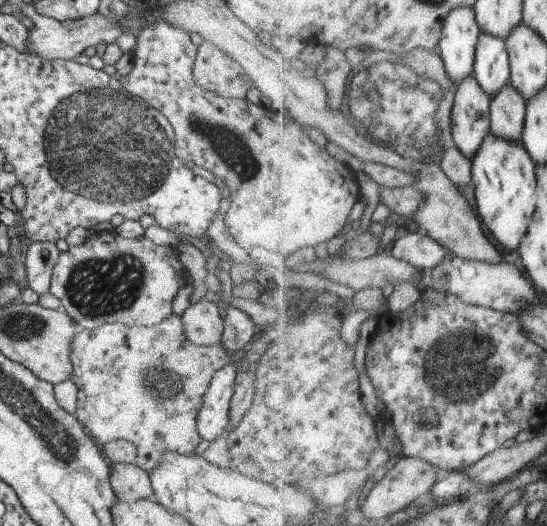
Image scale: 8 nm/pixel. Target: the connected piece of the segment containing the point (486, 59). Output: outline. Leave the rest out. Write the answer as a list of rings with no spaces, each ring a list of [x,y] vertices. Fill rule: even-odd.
[[[482,32],[477,44],[476,67],[473,74],[490,98],[495,98],[512,78],[508,45],[499,36]]]

